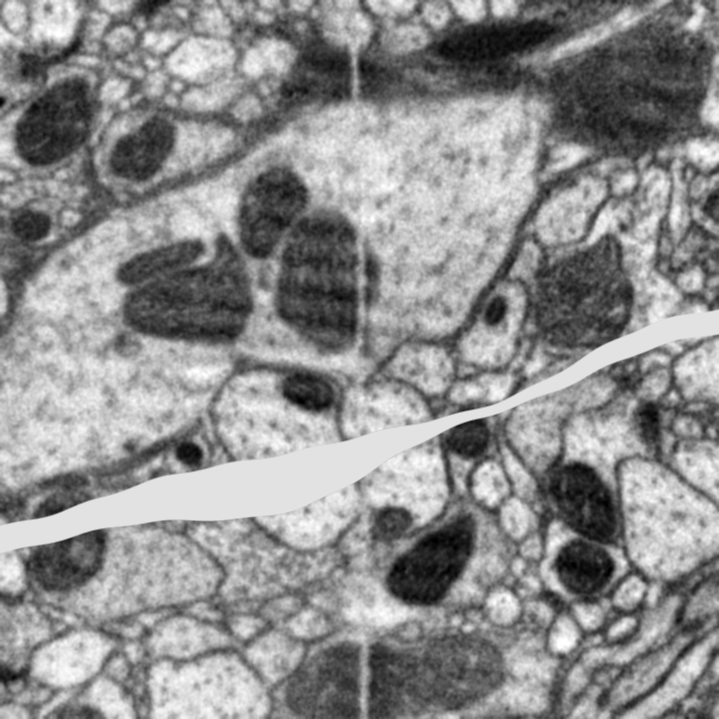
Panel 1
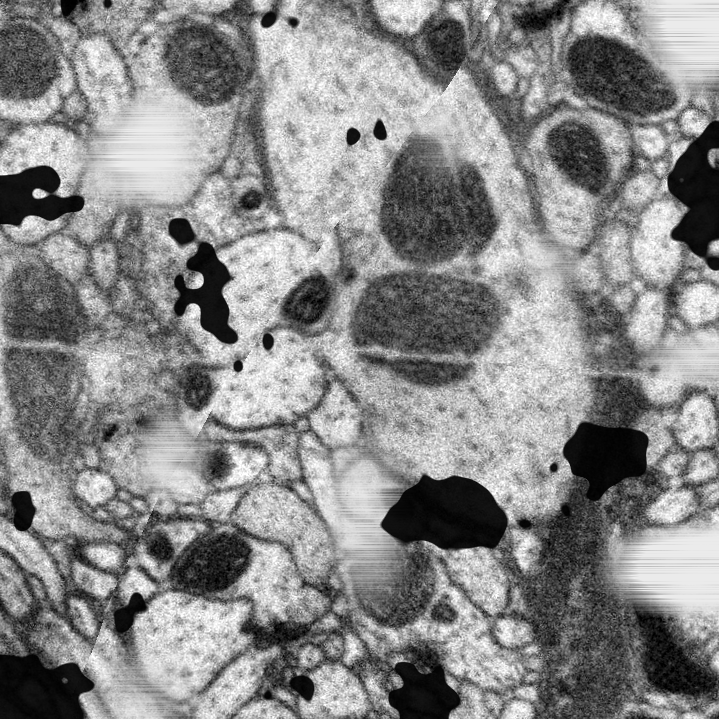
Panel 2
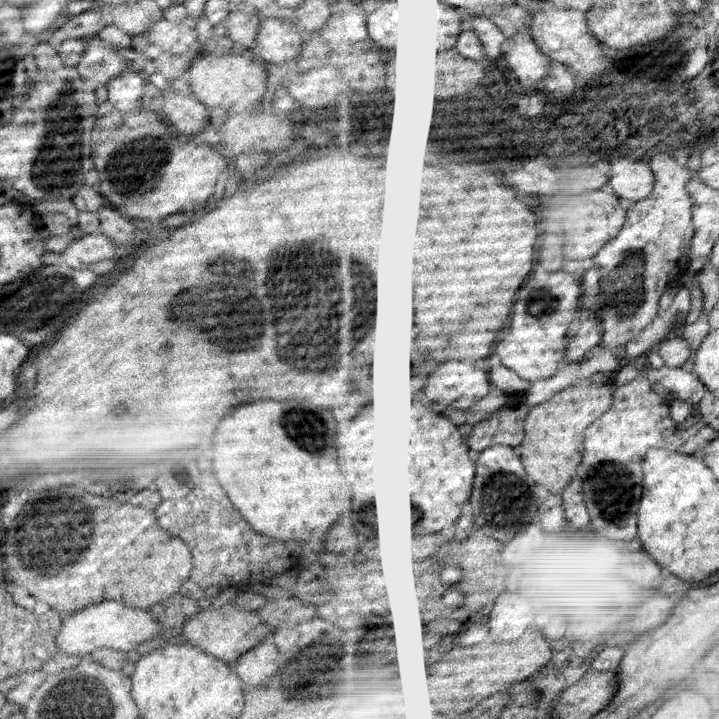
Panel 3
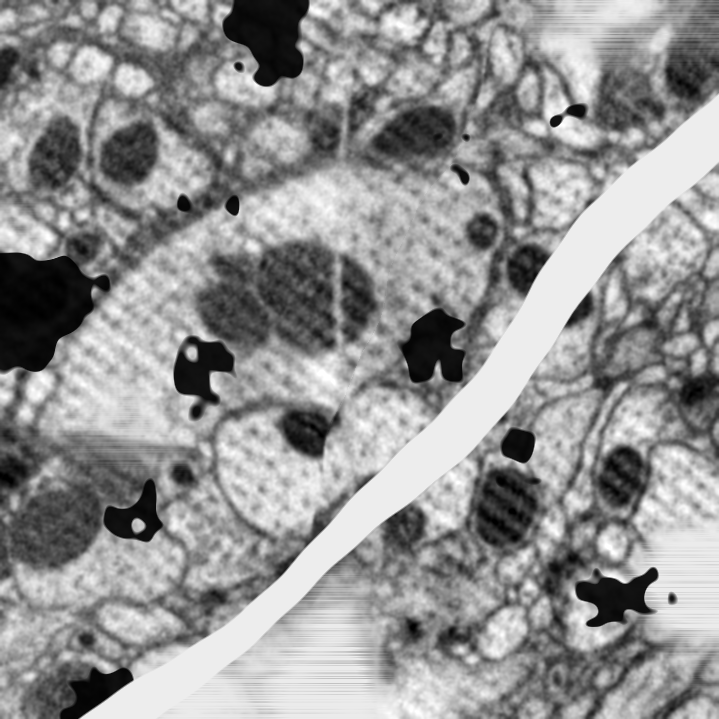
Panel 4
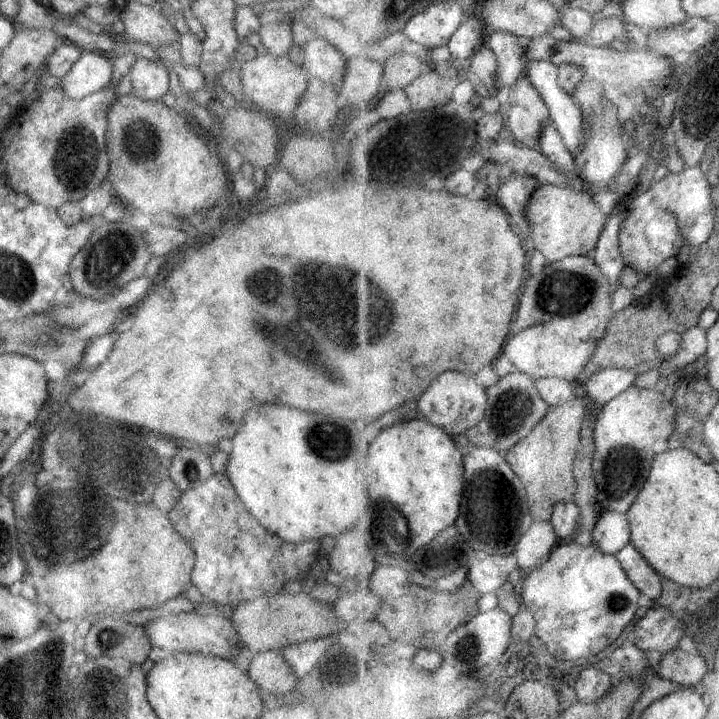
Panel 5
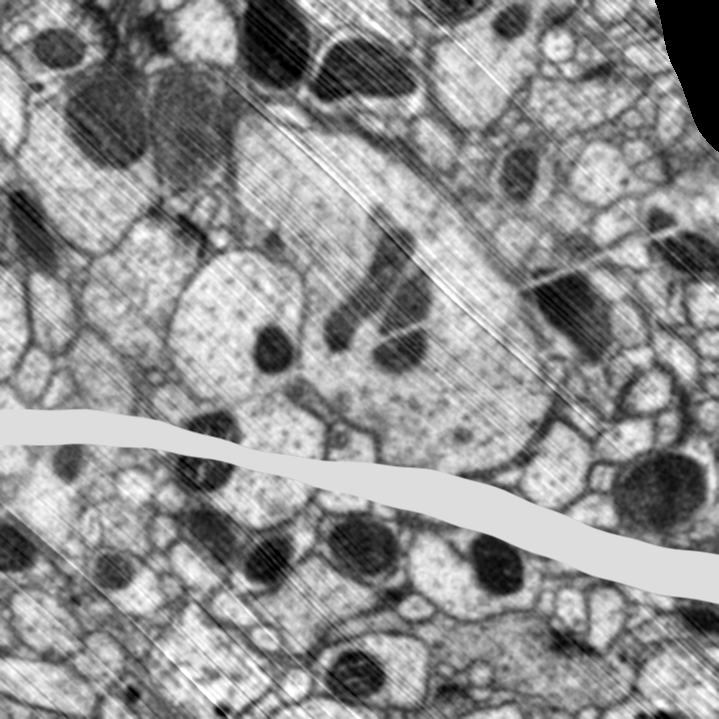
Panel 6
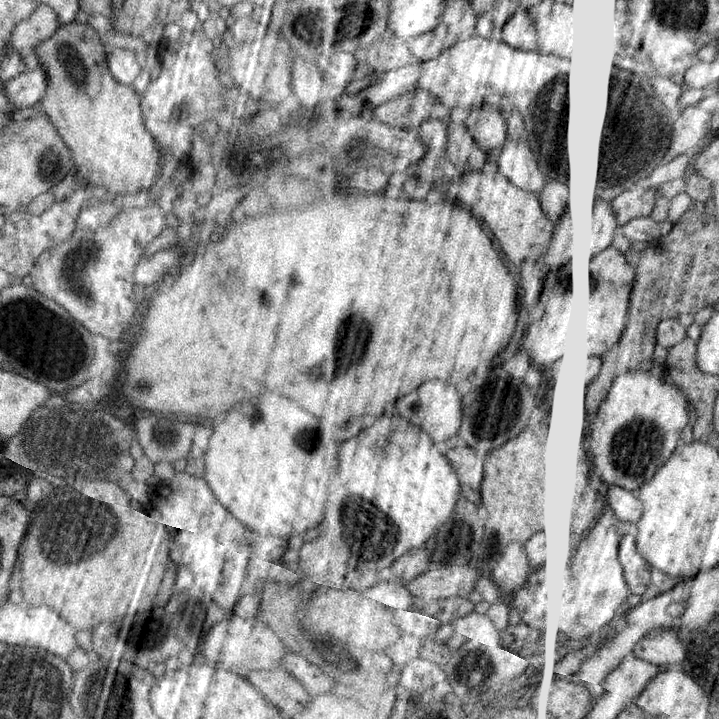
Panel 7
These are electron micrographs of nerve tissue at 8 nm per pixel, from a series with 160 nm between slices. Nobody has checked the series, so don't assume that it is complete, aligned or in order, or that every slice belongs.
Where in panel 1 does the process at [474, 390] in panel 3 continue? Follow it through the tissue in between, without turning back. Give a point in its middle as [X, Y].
[432, 368]

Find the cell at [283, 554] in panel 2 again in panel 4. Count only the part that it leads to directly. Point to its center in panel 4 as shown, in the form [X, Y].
[645, 416]

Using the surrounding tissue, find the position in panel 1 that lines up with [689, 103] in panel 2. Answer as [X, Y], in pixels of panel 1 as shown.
[84, 54]

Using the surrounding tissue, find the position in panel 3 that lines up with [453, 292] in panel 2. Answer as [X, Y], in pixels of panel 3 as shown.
[280, 279]

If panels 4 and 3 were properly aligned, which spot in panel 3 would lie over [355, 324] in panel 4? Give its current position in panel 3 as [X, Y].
[363, 333]

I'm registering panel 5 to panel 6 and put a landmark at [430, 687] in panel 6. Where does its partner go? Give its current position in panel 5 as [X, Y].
[669, 395]

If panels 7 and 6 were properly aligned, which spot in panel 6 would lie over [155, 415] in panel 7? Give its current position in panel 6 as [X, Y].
[244, 189]

